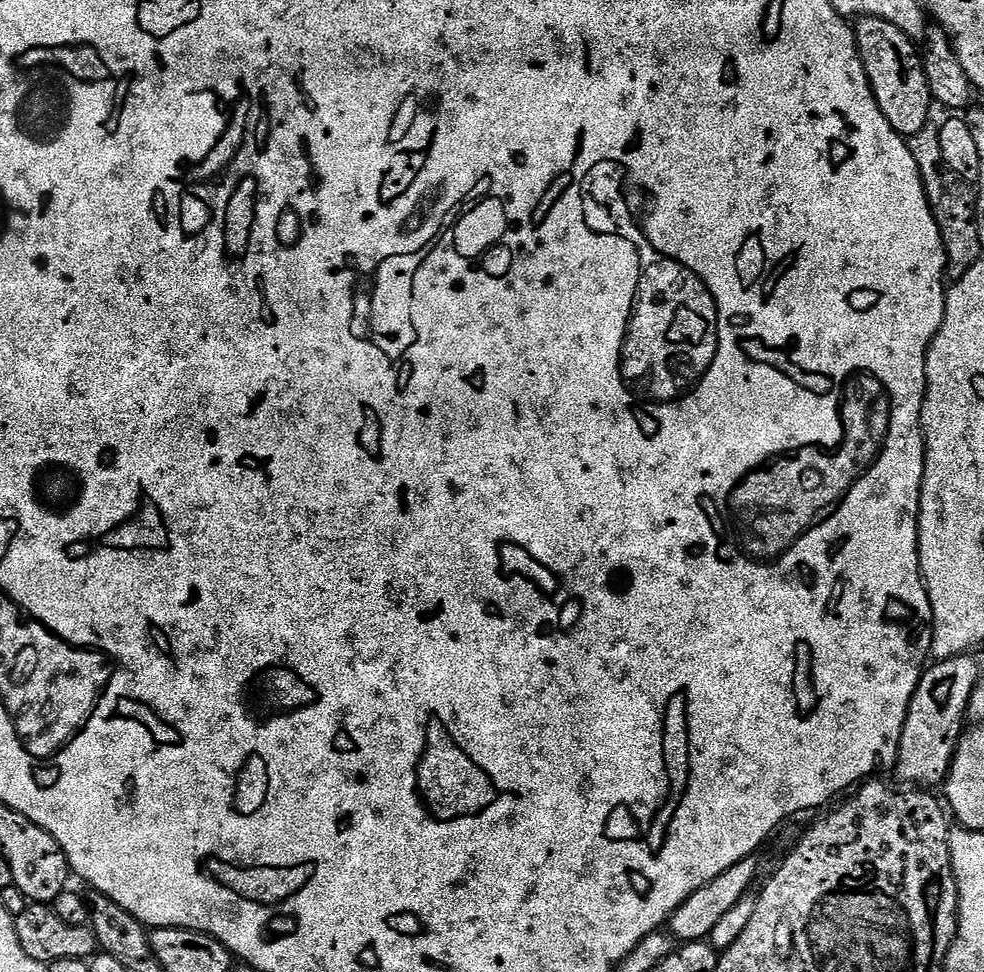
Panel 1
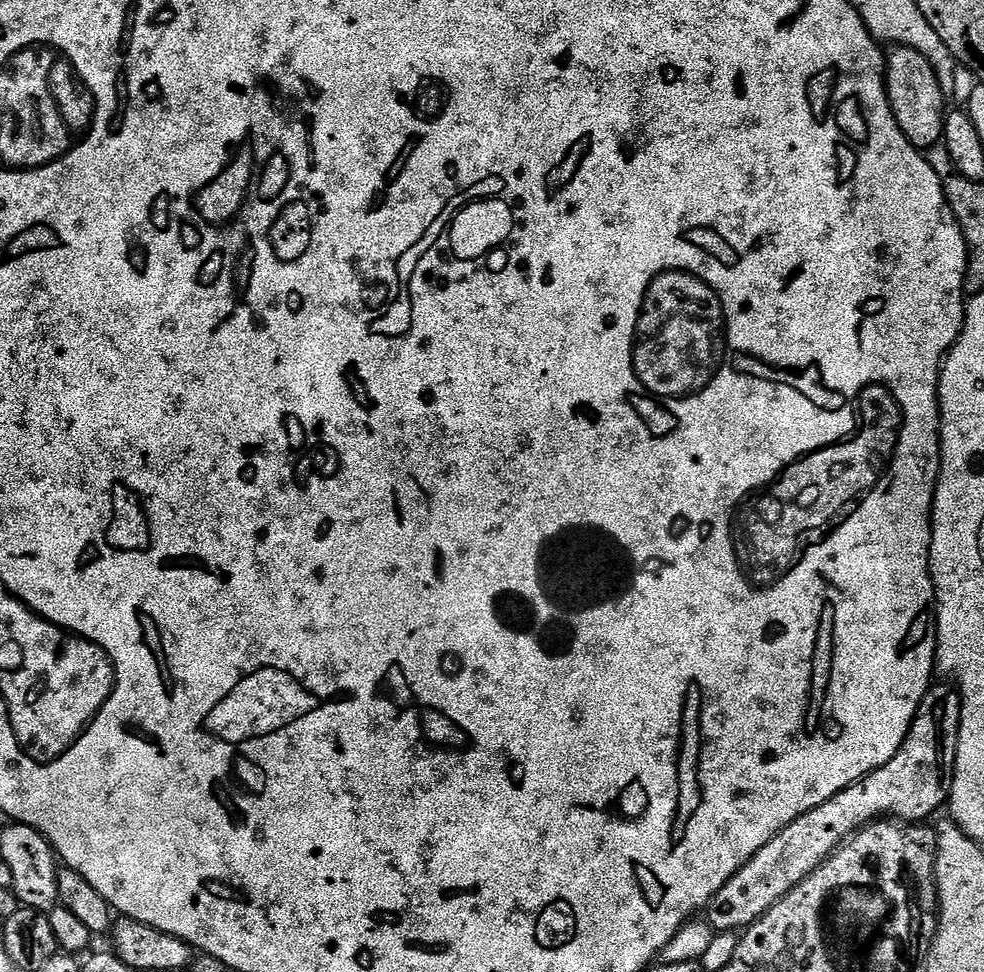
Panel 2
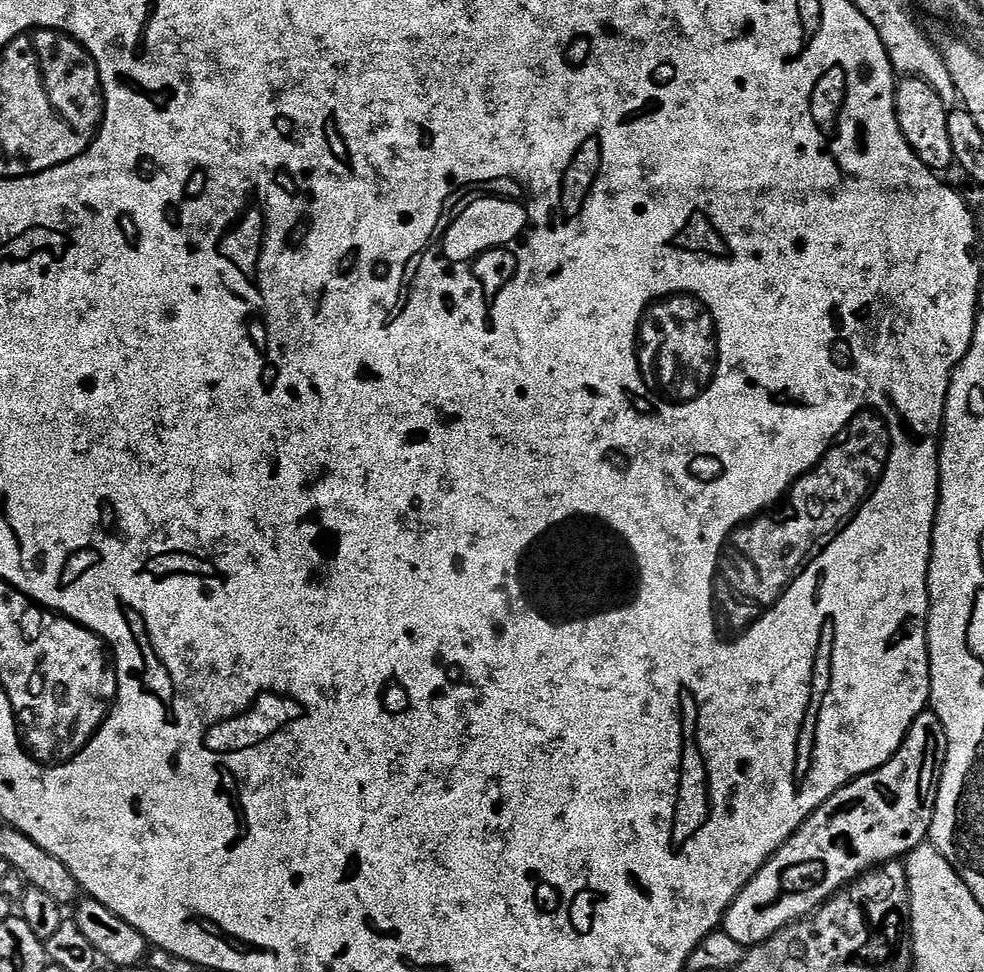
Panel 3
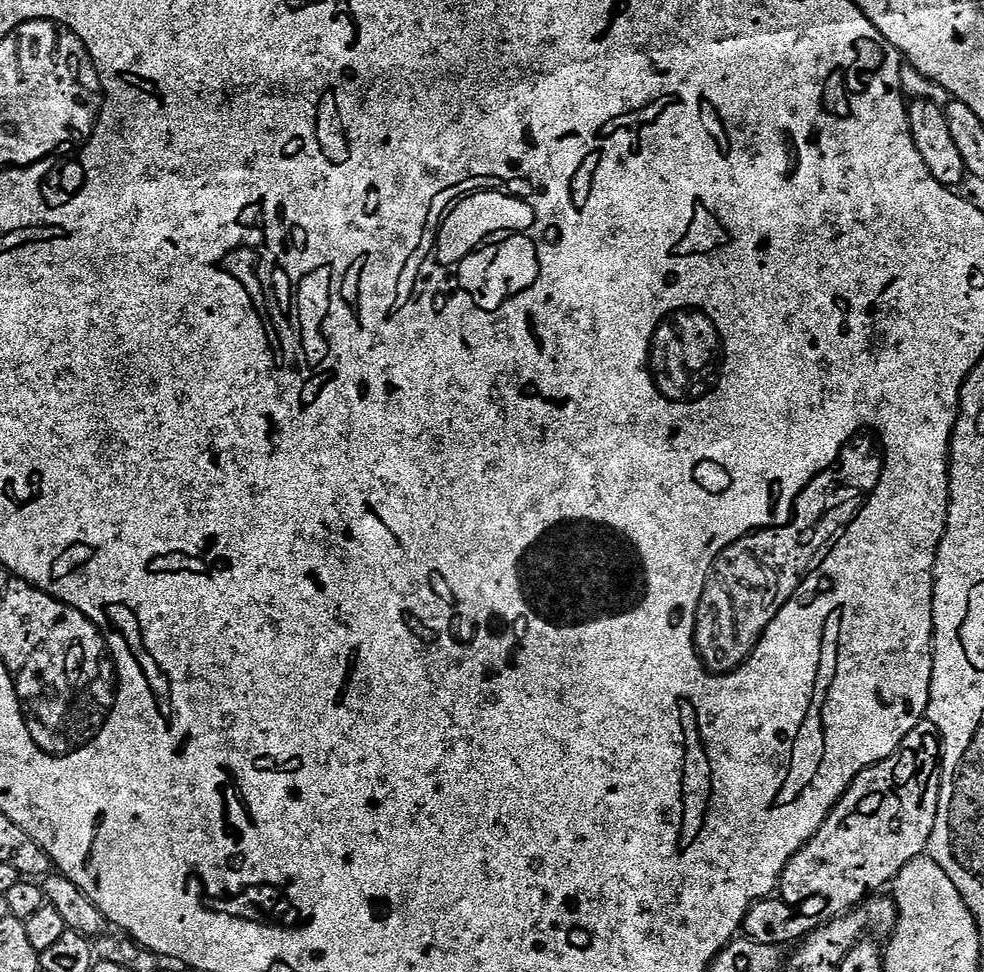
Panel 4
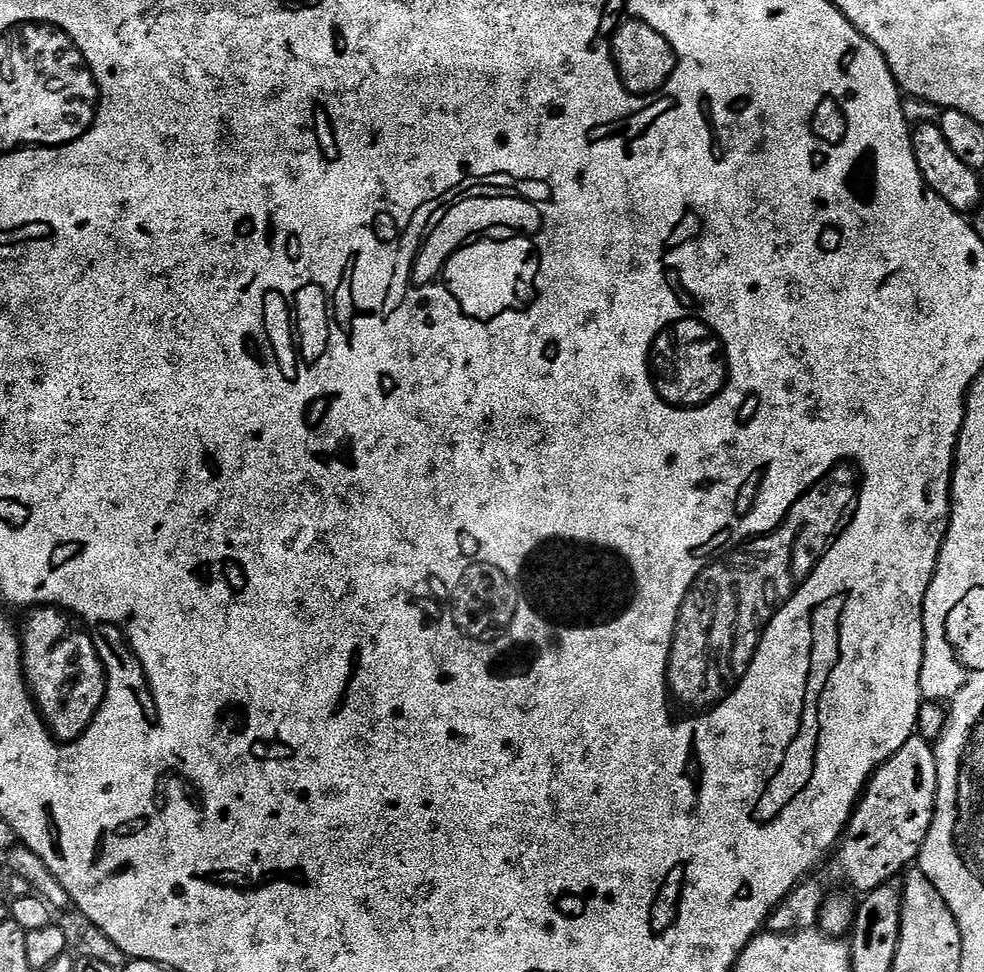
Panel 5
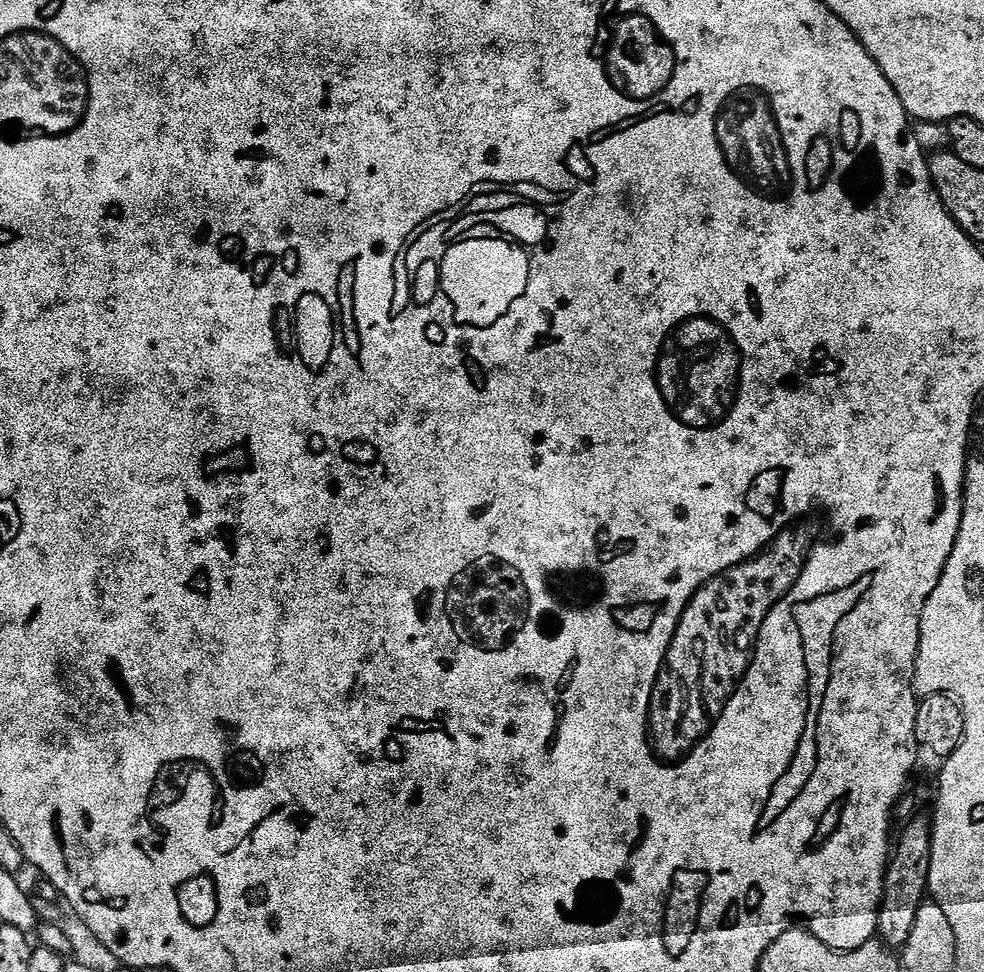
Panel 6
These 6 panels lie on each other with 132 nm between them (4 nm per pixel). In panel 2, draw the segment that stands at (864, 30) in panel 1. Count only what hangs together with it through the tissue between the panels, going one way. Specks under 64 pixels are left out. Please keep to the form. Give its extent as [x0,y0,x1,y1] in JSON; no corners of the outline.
[884,46,946,150]

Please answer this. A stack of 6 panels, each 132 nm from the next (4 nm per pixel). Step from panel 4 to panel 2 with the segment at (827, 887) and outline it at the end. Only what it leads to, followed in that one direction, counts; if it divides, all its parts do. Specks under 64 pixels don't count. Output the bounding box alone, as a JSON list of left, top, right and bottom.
[706,682,960,933]

